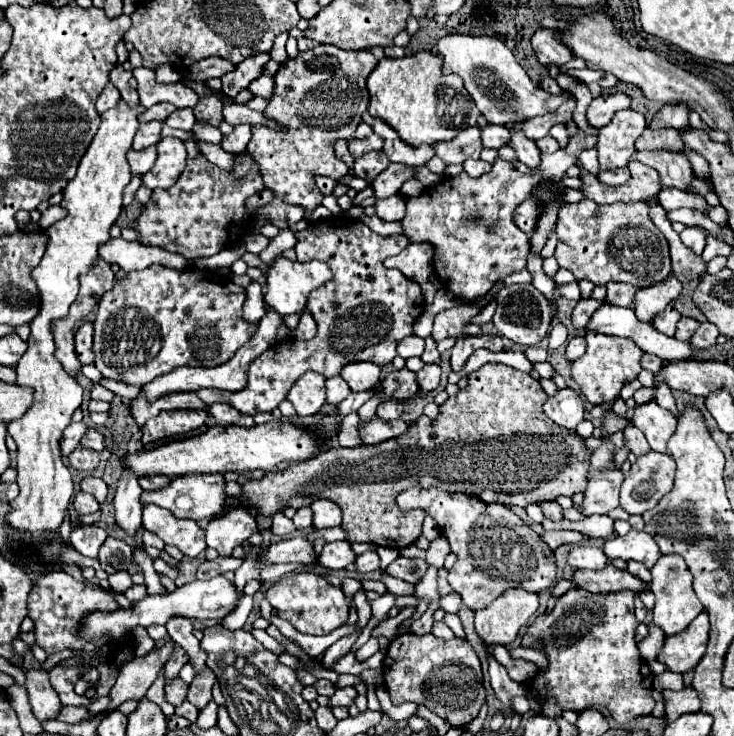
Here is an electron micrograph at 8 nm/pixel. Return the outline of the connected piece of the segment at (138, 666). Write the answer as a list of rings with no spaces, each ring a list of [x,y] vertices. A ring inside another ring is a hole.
[[[175,643],[163,645],[159,651],[151,651],[147,657],[135,657],[127,665],[121,667],[117,683],[109,691],[109,707],[107,711],[119,709],[121,703],[135,699],[141,701],[141,697],[147,693],[147,689],[153,685],[159,669],[165,665],[173,651]]]

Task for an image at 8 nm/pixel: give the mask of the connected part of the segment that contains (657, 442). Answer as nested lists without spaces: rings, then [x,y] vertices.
[[[647,403],[635,407],[631,425],[645,433],[653,451],[667,453],[667,439],[671,439],[671,435],[675,433],[677,419],[657,403]]]

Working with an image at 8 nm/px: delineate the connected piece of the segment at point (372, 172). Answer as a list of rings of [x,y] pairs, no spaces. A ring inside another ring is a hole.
[[[371,151],[359,159],[355,159],[355,167],[353,173],[357,177],[361,177],[367,183],[373,183],[373,179],[383,173],[389,167],[389,159],[383,151]]]

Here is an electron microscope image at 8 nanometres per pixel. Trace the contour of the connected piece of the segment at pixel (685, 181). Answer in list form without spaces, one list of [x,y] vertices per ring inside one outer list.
[[[635,151],[631,159],[639,159],[641,163],[653,167],[661,175],[663,187],[677,187],[685,189],[693,179],[693,169],[685,153],[669,153],[669,151]]]

